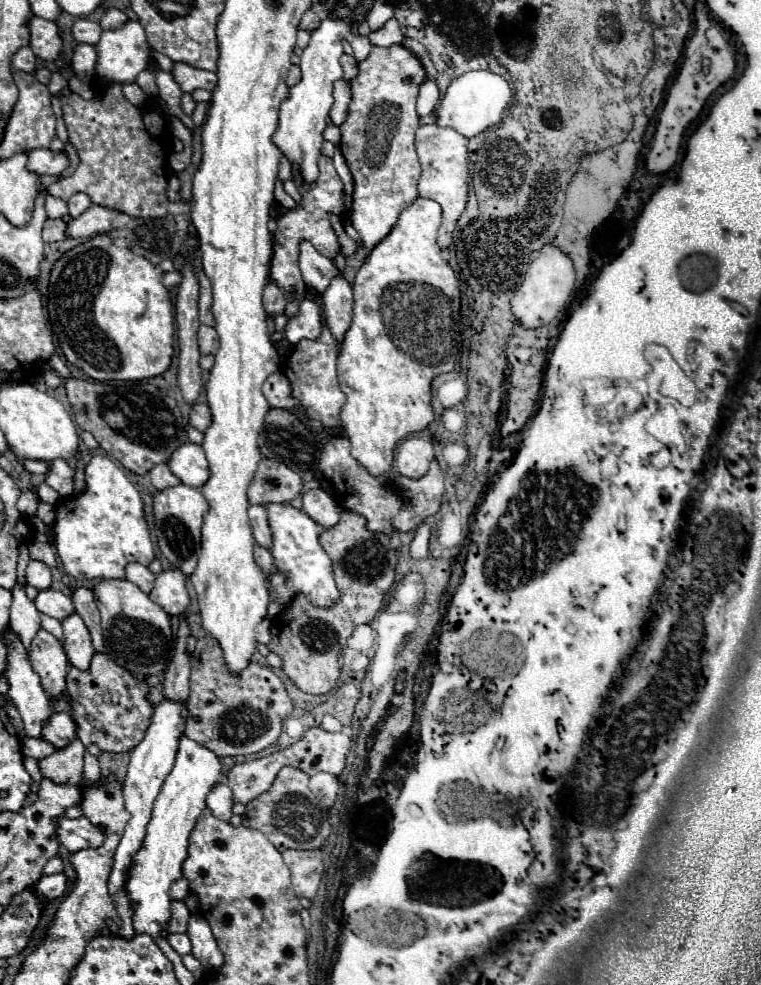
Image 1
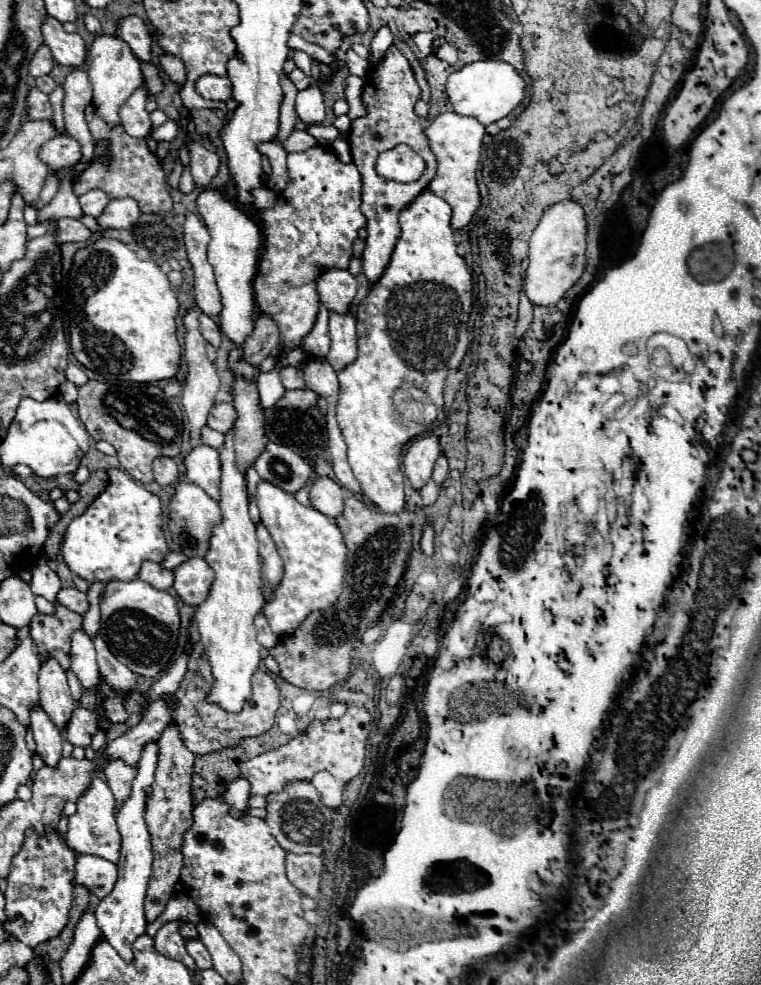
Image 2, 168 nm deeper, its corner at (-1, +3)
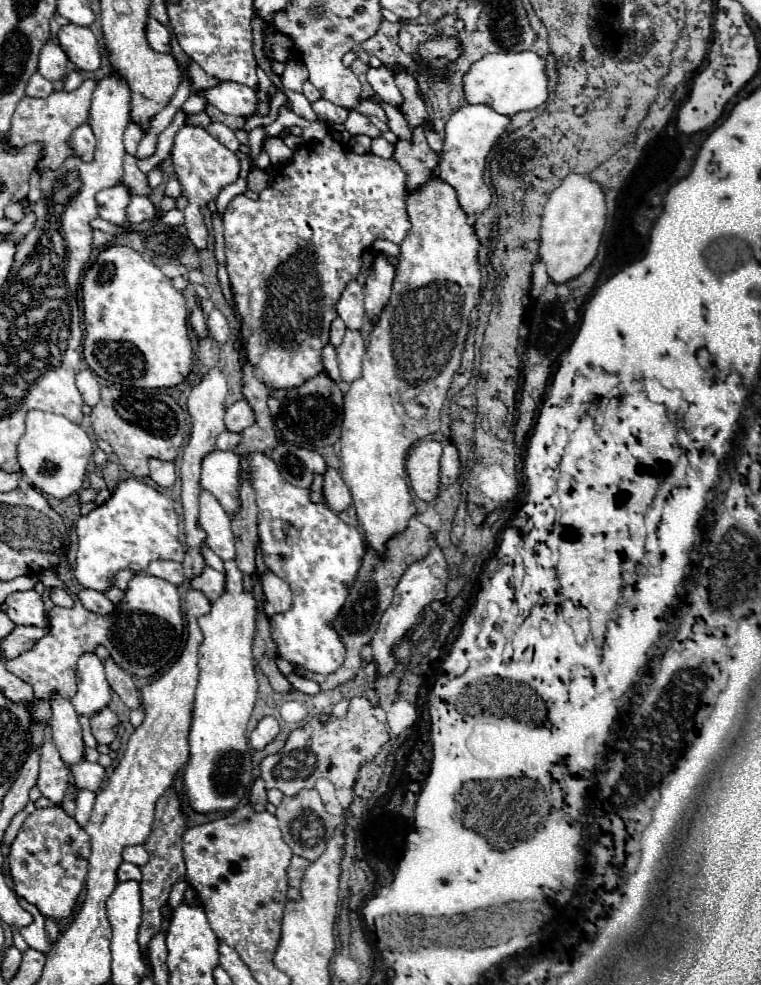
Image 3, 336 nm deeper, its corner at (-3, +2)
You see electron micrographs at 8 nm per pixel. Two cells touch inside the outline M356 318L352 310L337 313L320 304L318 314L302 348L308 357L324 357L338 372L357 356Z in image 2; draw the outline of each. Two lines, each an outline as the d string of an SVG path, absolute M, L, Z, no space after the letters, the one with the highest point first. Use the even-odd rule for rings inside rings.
M320 304L314 326L308 332L308 335L304 337L302 344L302 348L308 357L326 358L331 347L328 319L329 310Z
M329 310L328 326L331 347L326 359L338 372L339 369L355 361L357 356L356 318L352 310L348 310L346 313Z

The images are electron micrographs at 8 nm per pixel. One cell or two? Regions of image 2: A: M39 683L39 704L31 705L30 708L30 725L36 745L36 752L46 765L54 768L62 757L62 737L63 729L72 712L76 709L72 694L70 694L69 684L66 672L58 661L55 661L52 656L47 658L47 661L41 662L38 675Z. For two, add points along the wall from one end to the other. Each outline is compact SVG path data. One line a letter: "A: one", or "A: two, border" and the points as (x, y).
A: two, border (39, 703), (49, 719), (62, 732)

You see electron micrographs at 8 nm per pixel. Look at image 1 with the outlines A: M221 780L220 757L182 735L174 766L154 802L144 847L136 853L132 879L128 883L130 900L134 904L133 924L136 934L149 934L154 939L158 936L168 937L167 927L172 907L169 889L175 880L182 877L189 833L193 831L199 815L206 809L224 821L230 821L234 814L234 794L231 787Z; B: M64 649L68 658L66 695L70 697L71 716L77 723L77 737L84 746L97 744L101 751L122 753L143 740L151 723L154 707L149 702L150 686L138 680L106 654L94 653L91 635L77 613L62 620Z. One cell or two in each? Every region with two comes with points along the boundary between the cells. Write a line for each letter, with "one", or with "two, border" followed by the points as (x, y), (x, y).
A: two, border (221, 781), (208, 792), (205, 798), (206, 808)
B: two, border (94, 653), (90, 659), (87, 671), (83, 671), (73, 665), (69, 666)

